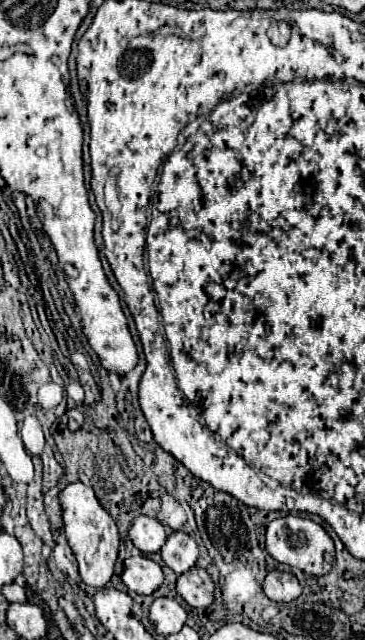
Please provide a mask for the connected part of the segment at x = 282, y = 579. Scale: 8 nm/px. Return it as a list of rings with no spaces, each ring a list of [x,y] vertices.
[[[269,571],[263,581],[265,595],[275,603],[289,603],[301,595],[301,585],[297,577],[289,571]]]

